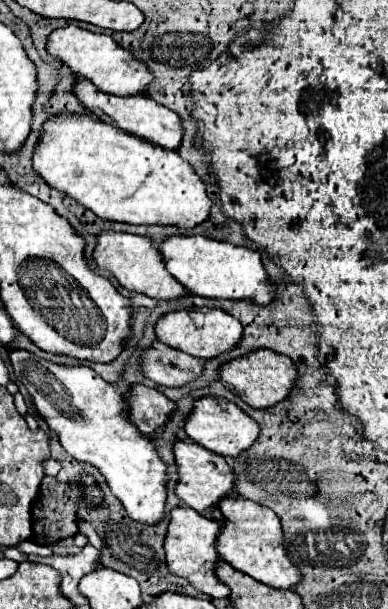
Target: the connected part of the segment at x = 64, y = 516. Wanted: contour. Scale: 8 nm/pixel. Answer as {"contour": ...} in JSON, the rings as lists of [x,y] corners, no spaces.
{"contour":[[[45,476],[39,494],[31,504],[31,516],[33,516],[33,536],[31,540],[35,544],[51,546],[53,542],[61,538],[69,538],[77,534],[77,508],[75,498],[85,492],[73,494],[73,490],[67,484],[57,482],[55,478]]]}

